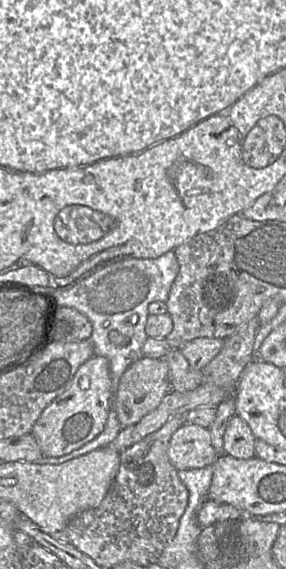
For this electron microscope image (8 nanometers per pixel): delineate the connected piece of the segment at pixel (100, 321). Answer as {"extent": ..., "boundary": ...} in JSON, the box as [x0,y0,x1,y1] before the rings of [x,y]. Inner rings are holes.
{"extent":[36,251,179,463],"boundary":[[[173,251],[155,259],[125,257],[97,267],[68,290],[52,291],[52,297],[56,301],[56,309],[58,307],[75,308],[92,323],[90,341],[94,348],[94,355],[105,357],[110,365],[111,408],[103,431],[93,440],[69,454],[60,457],[43,456],[36,462],[64,463],[80,454],[86,455],[96,449],[107,447],[117,437],[122,428],[115,411],[115,396],[119,381],[128,367],[143,357],[142,347],[147,338],[150,338],[145,333],[145,324],[149,316],[148,306],[152,302],[167,301],[178,271],[179,265]],[[111,331],[128,336],[130,343],[124,347],[114,345],[109,339]]]}

